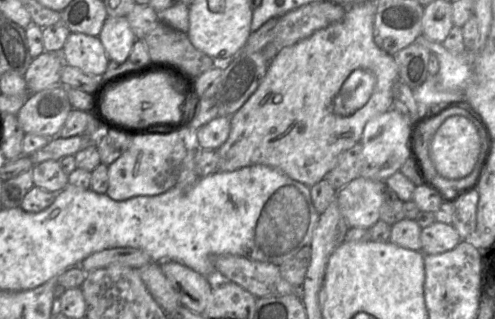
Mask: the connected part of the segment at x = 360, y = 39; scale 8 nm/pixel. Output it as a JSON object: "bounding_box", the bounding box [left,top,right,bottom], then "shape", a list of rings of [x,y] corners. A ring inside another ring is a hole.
{"bounding_box":[216,1,399,187],"shape":[[[375,1],[354,3],[341,21],[279,50],[257,90],[230,117],[229,137],[216,150],[220,172],[262,164],[311,187],[325,178],[346,150],[361,142],[366,123],[393,108],[393,87],[399,80],[396,56],[375,43],[375,14]]]}

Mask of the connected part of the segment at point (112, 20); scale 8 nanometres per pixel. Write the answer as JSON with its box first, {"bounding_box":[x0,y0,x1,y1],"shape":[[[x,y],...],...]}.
{"bounding_box":[98,17,136,63],"shape":[[[107,17],[98,36],[108,57],[117,63],[125,62],[136,37],[126,17]]]}

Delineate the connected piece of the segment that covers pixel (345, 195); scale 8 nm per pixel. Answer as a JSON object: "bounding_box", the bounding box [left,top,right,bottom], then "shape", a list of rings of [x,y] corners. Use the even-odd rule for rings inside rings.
{"bounding_box":[337,176,386,229],"shape":[[[359,176],[337,191],[337,202],[349,227],[369,229],[380,219],[386,182]]]}

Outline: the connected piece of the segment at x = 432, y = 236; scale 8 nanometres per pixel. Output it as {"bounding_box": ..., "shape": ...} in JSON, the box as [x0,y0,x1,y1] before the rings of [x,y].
{"bounding_box":[421,221,461,254],"shape":[[[435,221],[421,231],[422,252],[440,254],[455,248],[461,237],[452,224]]]}

